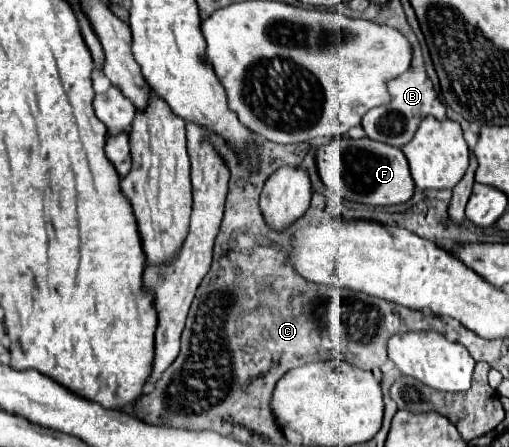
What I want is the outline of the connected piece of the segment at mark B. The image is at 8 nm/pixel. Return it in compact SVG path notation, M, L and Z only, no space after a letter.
M409 69L409 71L401 73L399 77L387 81L387 91L391 95L389 105L381 105L381 107L371 109L367 115L363 115L363 121L361 121L361 127L365 129L367 137L373 141L393 145L393 147L403 147L413 139L419 123L427 115L433 115L437 119L445 119L445 105L441 103L431 79L423 71Z

